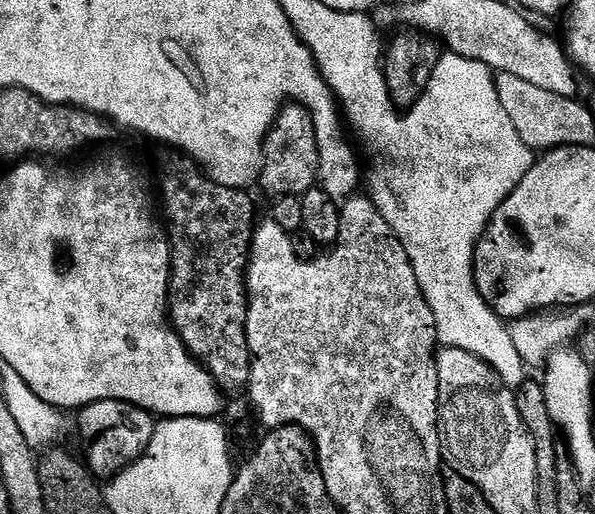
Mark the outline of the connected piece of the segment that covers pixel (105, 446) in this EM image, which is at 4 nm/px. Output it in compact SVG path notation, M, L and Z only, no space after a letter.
M118 400L91 402L79 411L78 417L80 423L76 430L80 433L80 446L84 449L83 461L97 479L104 478L103 480L111 479L140 459L157 427L153 415L148 411Z

